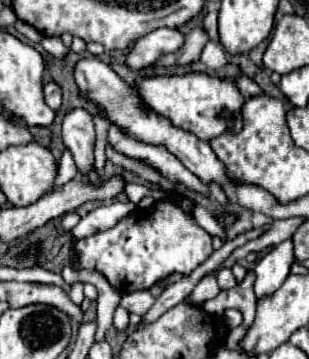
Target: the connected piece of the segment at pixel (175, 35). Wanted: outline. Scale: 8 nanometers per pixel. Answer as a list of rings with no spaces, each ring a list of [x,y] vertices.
[[[157,28],[135,40],[135,46],[127,54],[127,64],[135,70],[149,66],[161,58],[161,54],[175,52],[183,46],[185,38],[179,30],[173,28]]]

